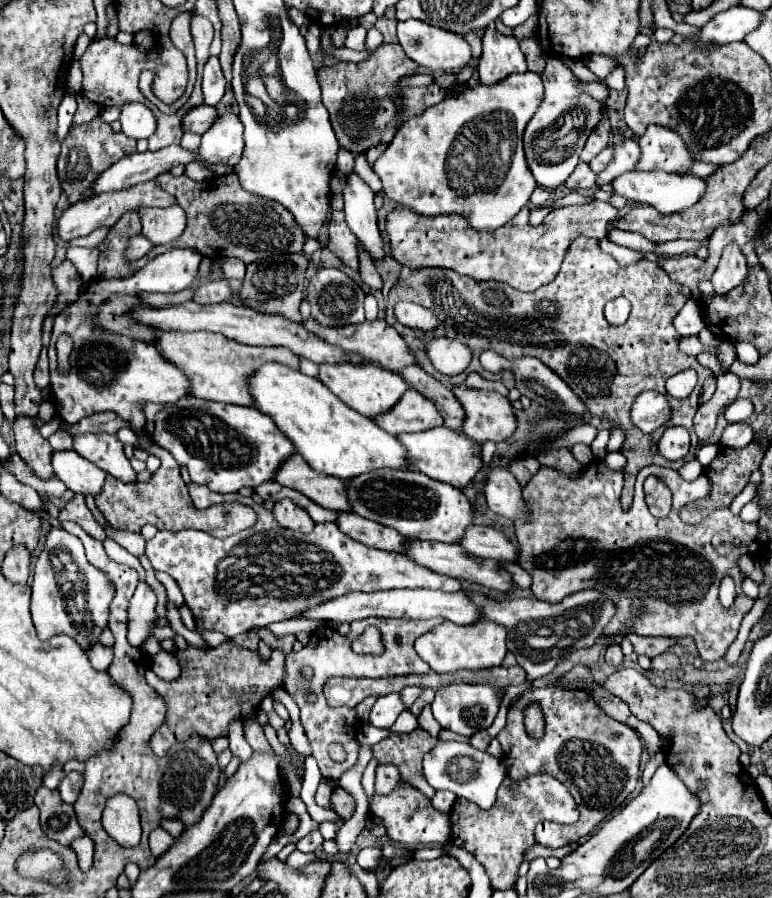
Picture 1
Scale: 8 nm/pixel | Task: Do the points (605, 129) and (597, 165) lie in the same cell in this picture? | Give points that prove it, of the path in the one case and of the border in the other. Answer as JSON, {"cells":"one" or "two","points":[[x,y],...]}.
{"cells":"two","points":[[589,164],[599,153],[601,153],[601,151],[603,151],[603,149],[606,149],[608,146],[611,145]]}

